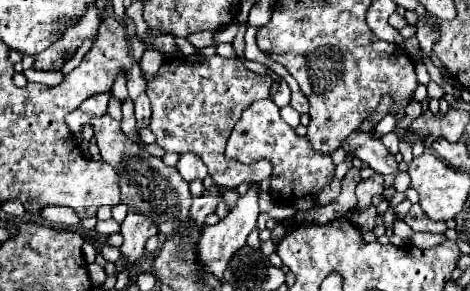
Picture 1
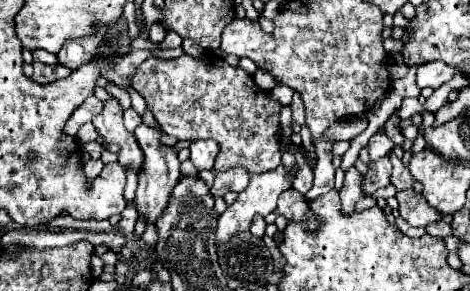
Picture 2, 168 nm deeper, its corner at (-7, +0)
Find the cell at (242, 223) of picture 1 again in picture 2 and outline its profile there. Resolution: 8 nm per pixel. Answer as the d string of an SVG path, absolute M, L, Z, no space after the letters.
M279 165L275 171L259 173L251 177L247 189L239 193L237 201L227 207L227 211L219 217L219 225L215 231L215 245L229 241L233 235L247 231L253 223L255 215L267 217L277 207L277 197L281 191L291 187L289 171Z

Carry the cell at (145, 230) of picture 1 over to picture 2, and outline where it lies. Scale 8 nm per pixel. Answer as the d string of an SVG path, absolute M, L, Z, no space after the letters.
M141 123L135 131L135 137L147 157L147 161L143 161L143 173L139 175L139 187L137 187L137 195L135 195L135 207L139 217L145 217L147 223L155 223L161 215L163 209L169 203L169 195L171 195L171 185L175 185L175 181L181 177L179 173L179 159L177 153L173 151L173 147L165 147L159 143L159 129L157 127L149 127L145 123Z

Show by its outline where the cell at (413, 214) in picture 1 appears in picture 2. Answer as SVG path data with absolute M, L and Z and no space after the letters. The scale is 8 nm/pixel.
M413 189L399 191L395 197L399 201L399 213L401 213L401 217L409 225L413 225L413 227L427 227L429 223L435 223L435 221L443 219L439 213L435 213L435 209L431 209L427 205L427 201L423 199L423 195L417 195Z

